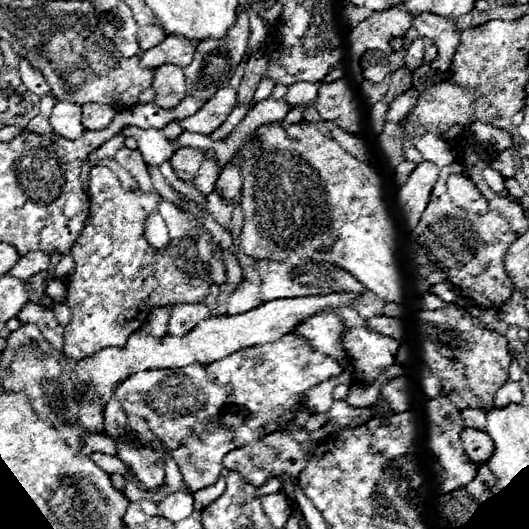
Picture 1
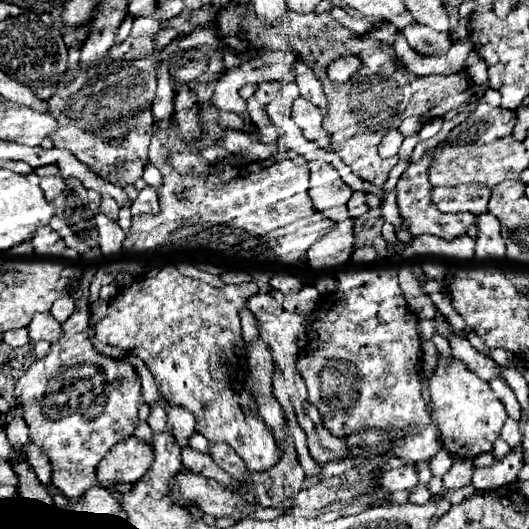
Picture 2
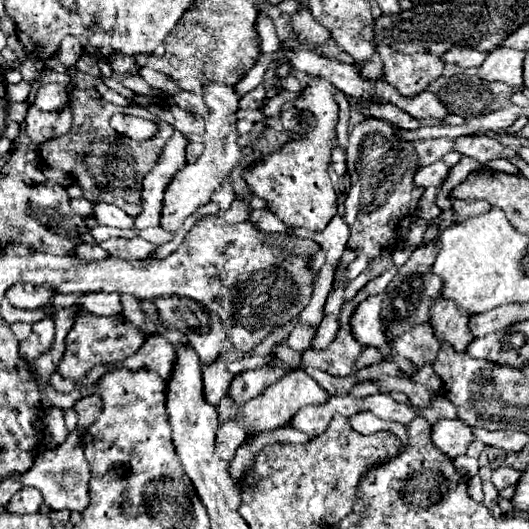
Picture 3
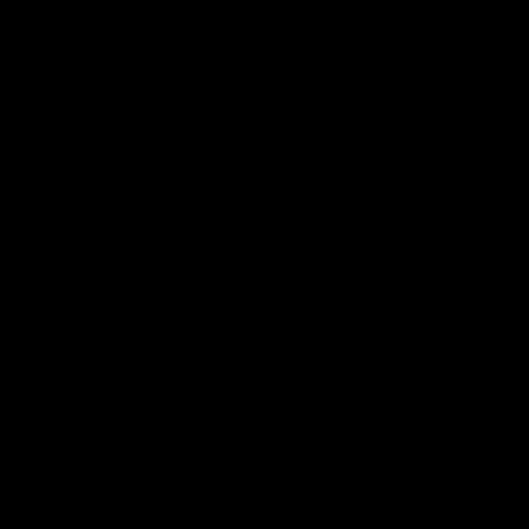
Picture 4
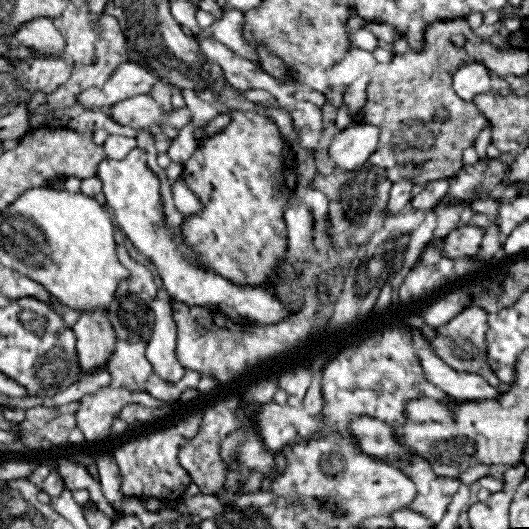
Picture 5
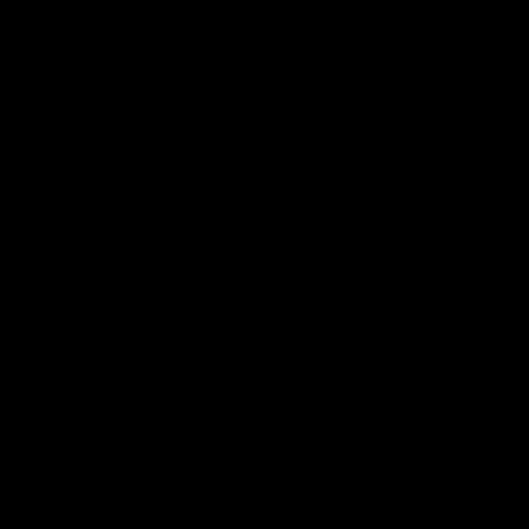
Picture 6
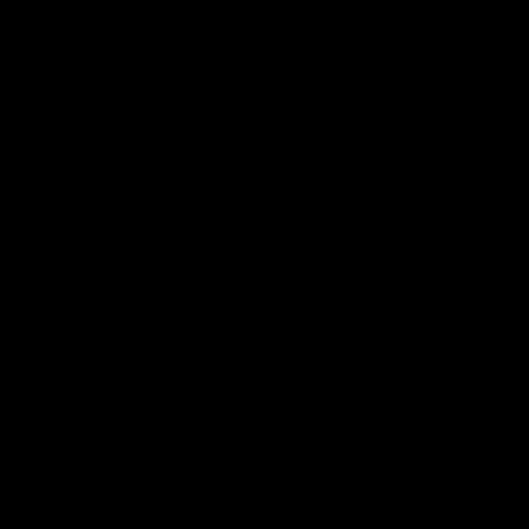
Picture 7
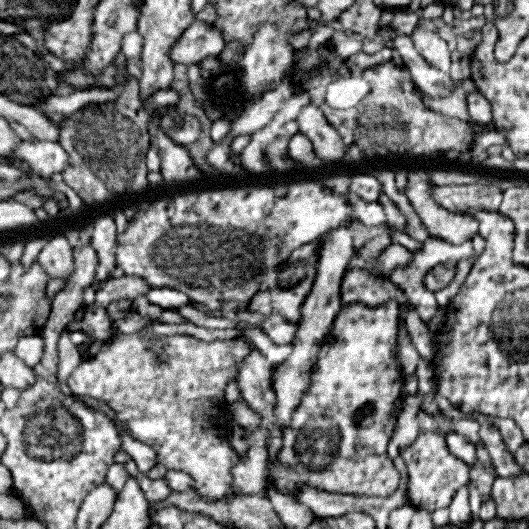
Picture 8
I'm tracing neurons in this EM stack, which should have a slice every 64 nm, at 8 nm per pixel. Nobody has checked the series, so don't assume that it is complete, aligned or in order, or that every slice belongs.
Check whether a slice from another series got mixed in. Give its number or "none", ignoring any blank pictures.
none

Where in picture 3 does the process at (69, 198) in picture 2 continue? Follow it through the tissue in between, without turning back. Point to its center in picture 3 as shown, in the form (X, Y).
(414, 288)

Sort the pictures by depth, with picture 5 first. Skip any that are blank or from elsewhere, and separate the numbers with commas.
5, 3, 1, 8, 2

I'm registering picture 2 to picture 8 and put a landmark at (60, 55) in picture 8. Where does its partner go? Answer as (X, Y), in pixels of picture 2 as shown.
(70, 32)

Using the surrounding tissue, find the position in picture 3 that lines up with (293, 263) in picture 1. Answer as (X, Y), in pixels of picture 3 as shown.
(221, 328)

